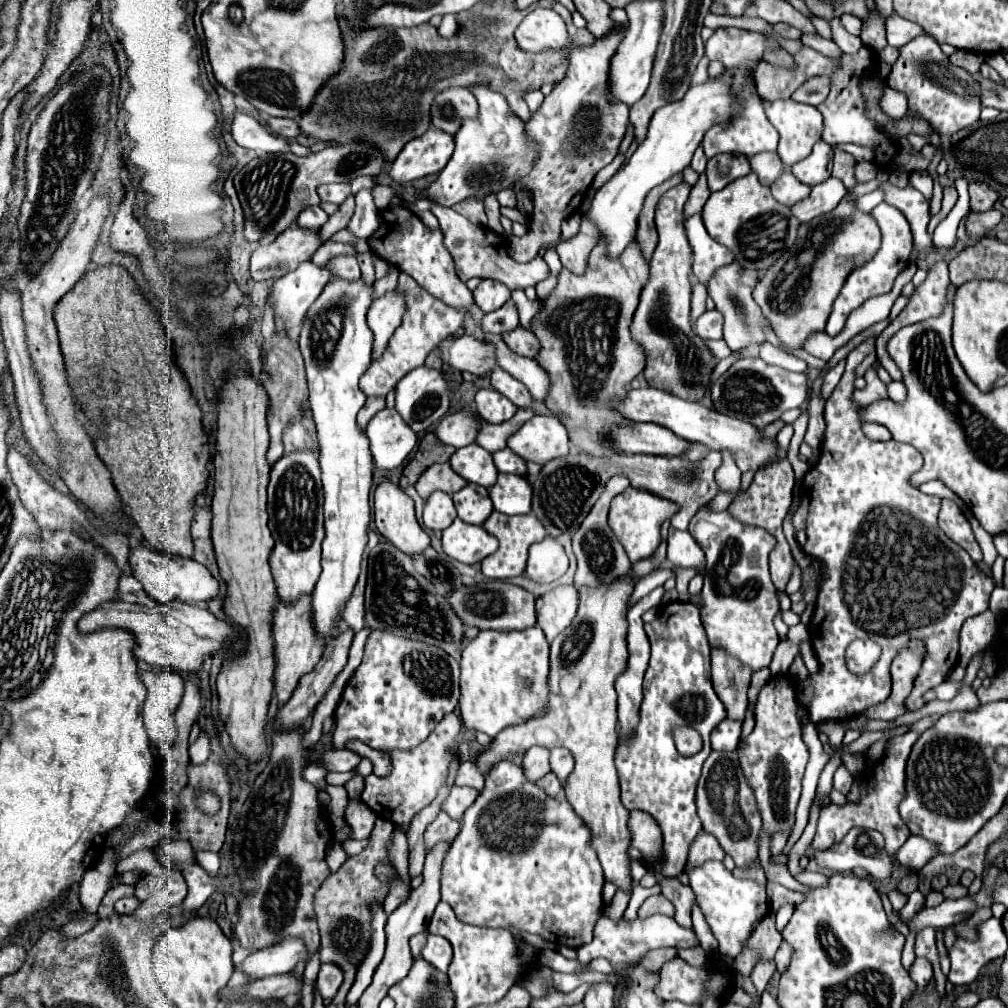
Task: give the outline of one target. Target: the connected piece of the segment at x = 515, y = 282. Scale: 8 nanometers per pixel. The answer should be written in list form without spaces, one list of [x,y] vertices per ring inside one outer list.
[[[436,205],[432,209],[432,213],[436,215],[440,229],[444,233],[444,245],[448,245],[448,251],[456,263],[456,273],[460,277],[460,281],[468,281],[472,277],[480,277],[480,279],[494,279],[504,283],[510,291],[514,289],[526,289],[526,287],[534,287],[536,283],[544,281],[550,275],[550,269],[546,265],[546,261],[536,255],[532,261],[528,263],[516,263],[506,247],[502,245],[502,237],[498,237],[494,231],[490,231],[488,227],[478,227],[472,225],[466,217],[458,215],[454,209],[450,207],[440,207]]]

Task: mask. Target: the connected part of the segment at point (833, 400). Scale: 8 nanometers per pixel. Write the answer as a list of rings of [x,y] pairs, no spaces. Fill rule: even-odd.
[[[876,337],[862,341],[846,359],[846,373],[836,385],[834,393],[826,401],[824,421],[826,433],[820,447],[820,457],[816,465],[804,477],[804,487],[810,497],[802,497],[802,505],[796,511],[792,525],[796,529],[796,539],[806,555],[822,561],[828,569],[822,591],[816,601],[816,611],[808,625],[810,641],[816,651],[820,669],[812,675],[814,697],[810,703],[810,719],[818,721],[842,721],[852,719],[860,711],[882,703],[890,695],[890,663],[910,639],[922,639],[926,643],[926,657],[922,669],[914,681],[914,689],[906,699],[906,709],[916,711],[926,701],[922,695],[940,685],[946,675],[958,663],[958,635],[960,627],[968,617],[980,615],[988,609],[990,593],[996,587],[994,581],[978,569],[970,555],[954,543],[938,527],[940,499],[924,495],[920,489],[910,485],[910,475],[923,465],[922,455],[906,443],[874,443],[864,437],[860,423],[860,405],[852,403],[850,395],[854,391],[854,369],[864,361],[866,355],[874,351]],[[870,637],[882,647],[880,661],[866,675],[852,675],[844,663],[844,651],[850,641]]]

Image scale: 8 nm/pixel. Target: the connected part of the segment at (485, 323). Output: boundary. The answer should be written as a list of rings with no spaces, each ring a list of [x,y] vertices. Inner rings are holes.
[[[506,301],[506,305],[502,305],[500,309],[486,313],[486,317],[482,319],[482,329],[484,333],[506,333],[518,327],[518,311],[514,307],[512,301]]]

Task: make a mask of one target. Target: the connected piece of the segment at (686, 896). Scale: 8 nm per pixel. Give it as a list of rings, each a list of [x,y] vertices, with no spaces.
[[[666,879],[660,883],[662,895],[674,903],[674,919],[682,927],[692,927],[692,907],[696,903],[696,895],[692,893],[690,885],[682,885],[678,879]]]

